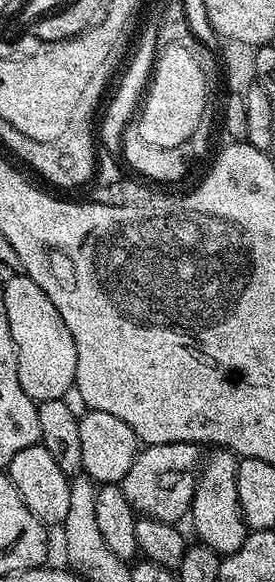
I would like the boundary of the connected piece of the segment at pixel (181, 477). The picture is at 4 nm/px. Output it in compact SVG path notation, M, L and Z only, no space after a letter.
M192 442L156 444L139 449L136 460L132 460L132 468L128 468L120 483L135 515L175 524L189 515L200 473L198 450L199 447Z

